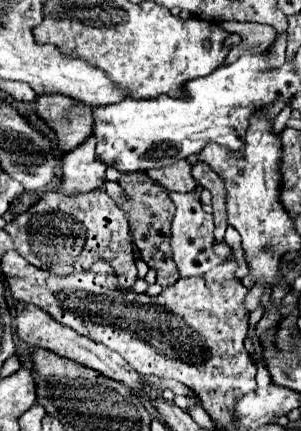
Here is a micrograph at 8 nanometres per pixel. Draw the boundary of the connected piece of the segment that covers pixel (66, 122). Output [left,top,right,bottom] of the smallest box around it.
[35,94,91,154]

